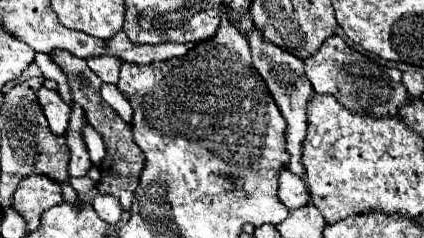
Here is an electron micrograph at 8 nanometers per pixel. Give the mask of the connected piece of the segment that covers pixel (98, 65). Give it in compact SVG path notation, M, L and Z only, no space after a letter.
M111 55L89 57L89 59L87 59L87 65L91 67L93 73L99 75L99 79L101 79L103 83L115 85L115 83L119 81L120 67L122 65L120 59Z

